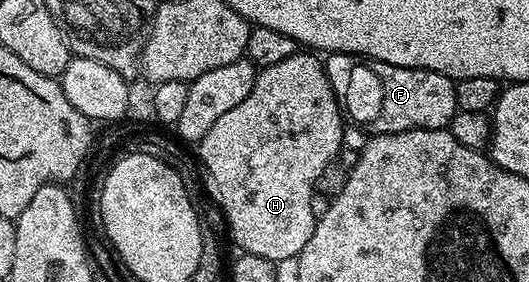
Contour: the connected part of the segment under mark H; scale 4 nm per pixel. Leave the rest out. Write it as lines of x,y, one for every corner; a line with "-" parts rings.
297,50
295,55
286,57
286,61
278,61
278,65
261,67
257,70
254,89
242,100
235,109
230,109
215,123
202,137
198,145
200,151
200,163
208,170
208,179
212,184
208,187
208,195
220,206
224,219
228,222
228,231
232,234
234,242
240,246
239,250
246,255
266,257
273,263
281,263
283,259
294,259
300,254
300,250
310,241
310,233
314,233
318,218
317,208
312,208
312,194
316,191
316,182
324,175
324,170
336,159
340,146
344,143
345,116
342,114
340,102
336,99
334,89
328,80
328,74
324,68
324,59
319,54
309,53
307,50

